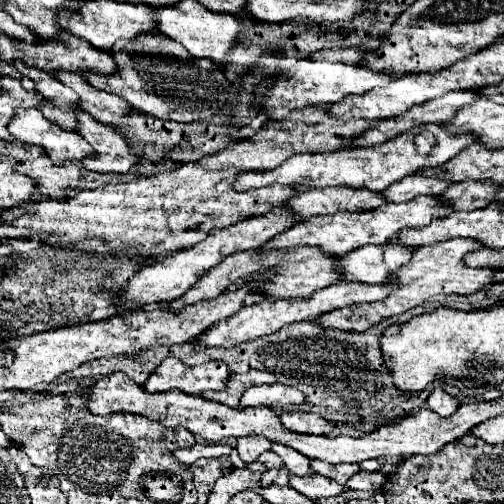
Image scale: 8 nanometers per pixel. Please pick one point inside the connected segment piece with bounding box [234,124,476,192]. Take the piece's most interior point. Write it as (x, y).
(375, 168)

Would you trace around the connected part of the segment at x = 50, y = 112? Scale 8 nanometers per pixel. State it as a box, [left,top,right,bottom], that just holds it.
[14,60,78,130]

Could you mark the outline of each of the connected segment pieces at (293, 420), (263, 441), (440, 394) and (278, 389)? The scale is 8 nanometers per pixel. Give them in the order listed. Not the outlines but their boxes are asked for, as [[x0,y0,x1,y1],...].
[[280,412,332,436],[236,434,272,462],[428,388,460,416],[242,384,304,408]]

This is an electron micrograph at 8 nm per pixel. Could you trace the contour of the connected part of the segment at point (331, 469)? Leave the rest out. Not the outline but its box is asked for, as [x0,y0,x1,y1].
[311,459,362,485]

